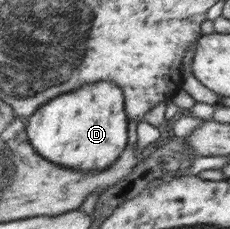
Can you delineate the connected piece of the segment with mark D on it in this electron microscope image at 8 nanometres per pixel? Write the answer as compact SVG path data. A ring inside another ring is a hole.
M113 82L85 84L81 90L61 94L42 104L28 118L29 142L47 160L79 170L103 172L117 162L128 147L129 120L123 90Z

